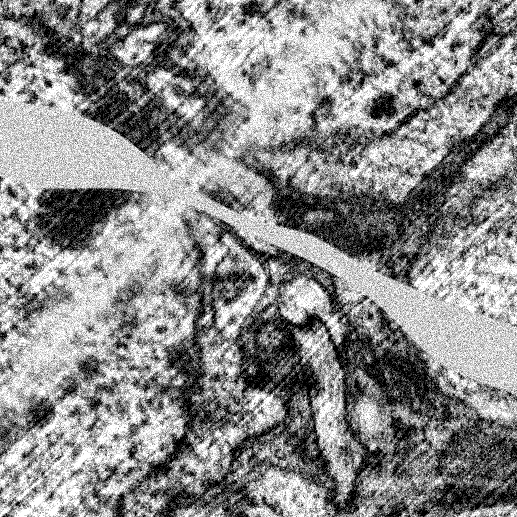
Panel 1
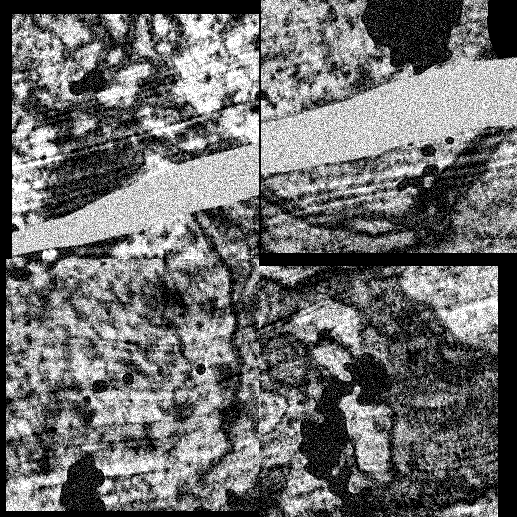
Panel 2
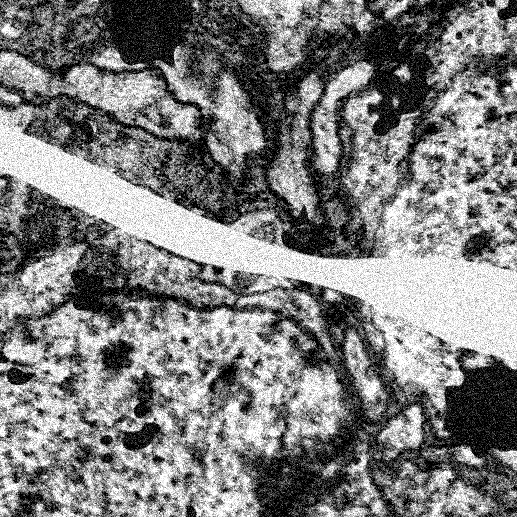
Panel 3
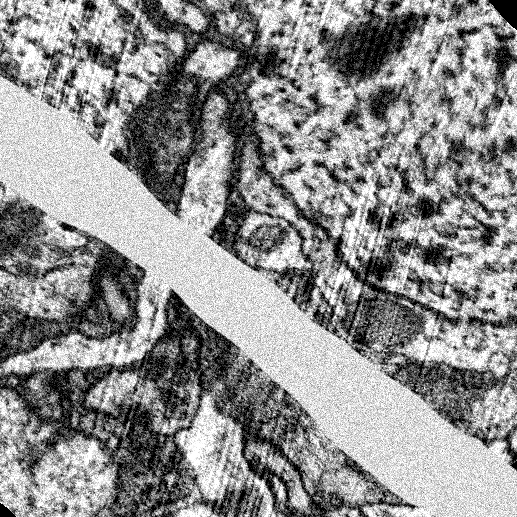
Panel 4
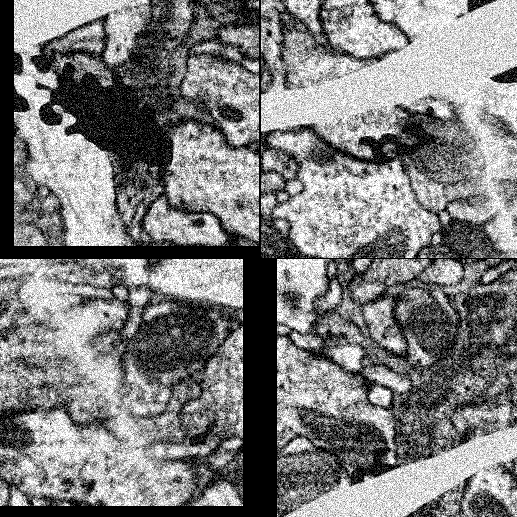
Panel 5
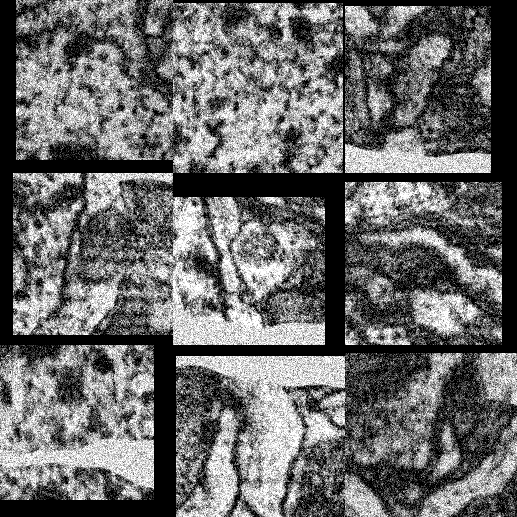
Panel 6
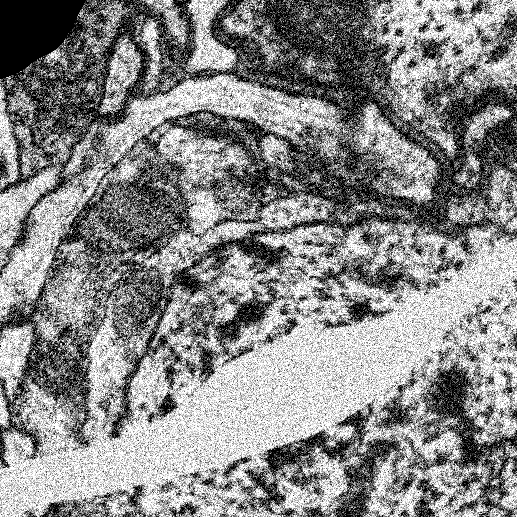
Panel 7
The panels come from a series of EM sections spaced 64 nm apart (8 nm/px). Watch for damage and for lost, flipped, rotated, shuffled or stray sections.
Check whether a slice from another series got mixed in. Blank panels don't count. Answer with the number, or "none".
5

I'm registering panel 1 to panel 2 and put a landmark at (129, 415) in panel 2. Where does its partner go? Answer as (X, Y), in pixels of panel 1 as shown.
(85, 419)

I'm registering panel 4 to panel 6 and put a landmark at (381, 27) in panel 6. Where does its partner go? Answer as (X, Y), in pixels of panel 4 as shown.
(109, 352)

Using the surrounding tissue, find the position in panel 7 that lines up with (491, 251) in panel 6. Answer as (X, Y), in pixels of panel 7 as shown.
(298, 85)

